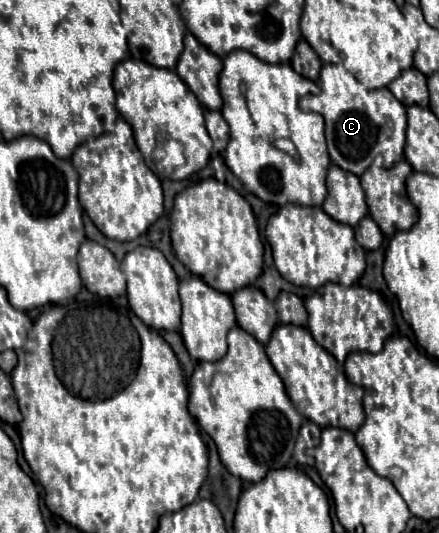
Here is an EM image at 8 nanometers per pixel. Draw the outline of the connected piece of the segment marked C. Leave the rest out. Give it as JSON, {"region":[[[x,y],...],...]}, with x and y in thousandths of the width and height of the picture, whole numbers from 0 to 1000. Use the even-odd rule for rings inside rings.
{"region":[[[736,120],[727,165],[731,176],[704,184],[690,203],[727,210],[740,221],[745,278],[768,311],[822,330],[859,293],[872,296],[877,315],[891,315],[918,296],[927,240],[923,199],[909,188],[895,188],[895,176],[882,165],[836,169],[800,135],[777,128],[777,120]]]}

